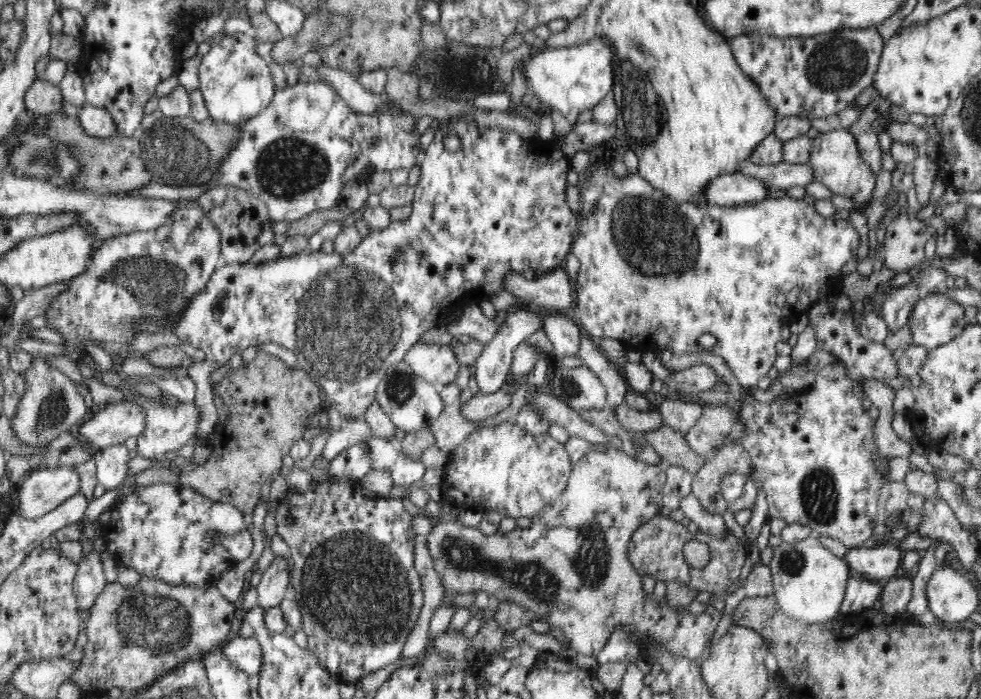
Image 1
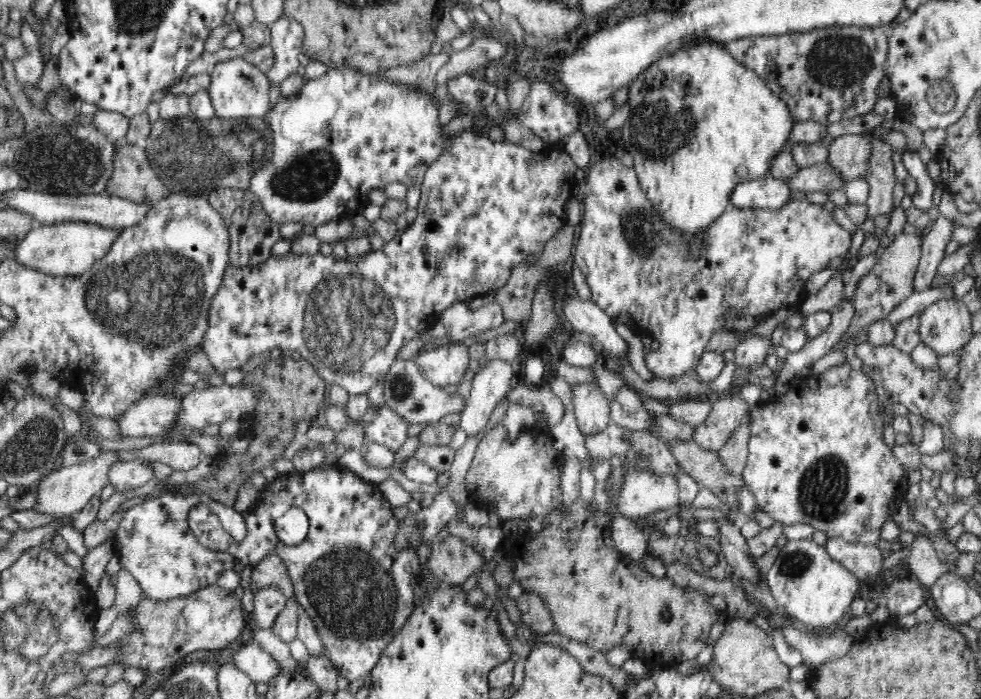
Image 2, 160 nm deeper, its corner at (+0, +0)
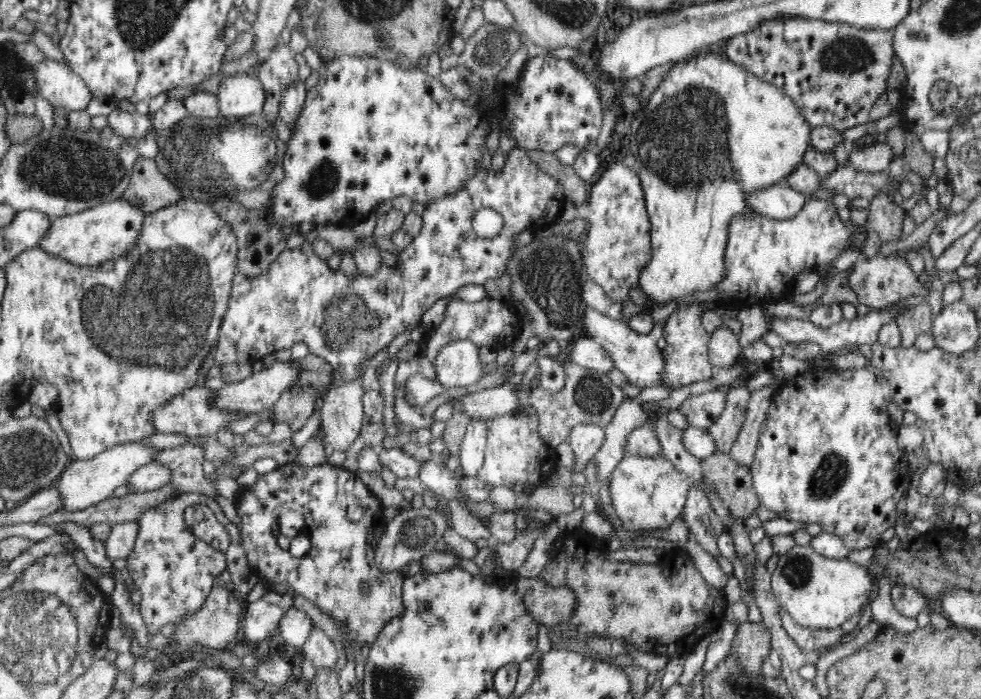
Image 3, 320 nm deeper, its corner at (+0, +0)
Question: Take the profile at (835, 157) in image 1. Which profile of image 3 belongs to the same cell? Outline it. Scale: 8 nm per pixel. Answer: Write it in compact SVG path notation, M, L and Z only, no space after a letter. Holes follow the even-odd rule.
M872 139L863 149L852 148L847 165L856 171L879 173L888 170L894 158L892 147L888 143L882 139Z

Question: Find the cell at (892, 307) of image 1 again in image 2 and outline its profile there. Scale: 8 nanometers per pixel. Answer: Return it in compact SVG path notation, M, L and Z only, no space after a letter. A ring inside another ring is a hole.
M941 214L936 222L929 225L921 240L921 257L914 276L913 291L922 292L934 281L936 268L946 258L944 248L951 240L954 228L958 228L958 223Z

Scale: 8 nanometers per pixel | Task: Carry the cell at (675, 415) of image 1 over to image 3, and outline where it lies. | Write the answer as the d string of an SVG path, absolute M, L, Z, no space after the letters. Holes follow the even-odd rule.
M716 389L702 394L690 395L678 408L680 413L686 417L688 425L708 430L726 409L726 391Z

